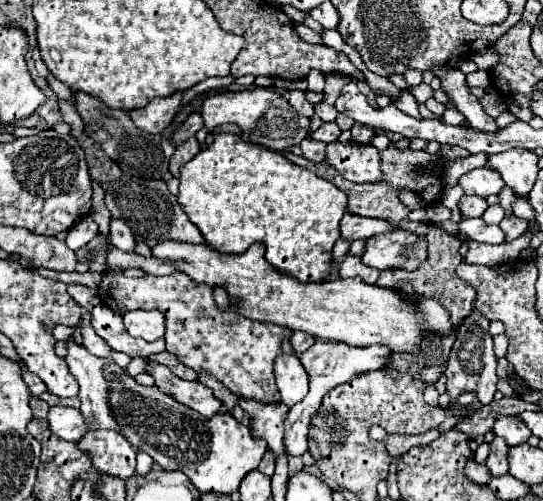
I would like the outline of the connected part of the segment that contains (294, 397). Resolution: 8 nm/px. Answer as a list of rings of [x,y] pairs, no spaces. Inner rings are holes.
[[[281,353],[275,359],[275,379],[281,393],[281,401],[293,407],[307,395],[307,371],[303,369],[299,357],[295,353]]]

